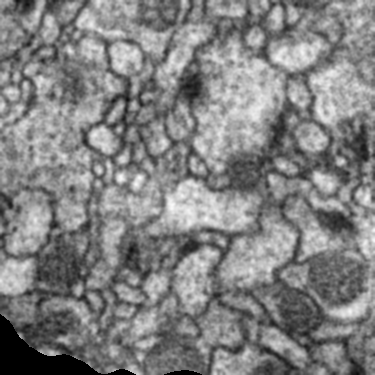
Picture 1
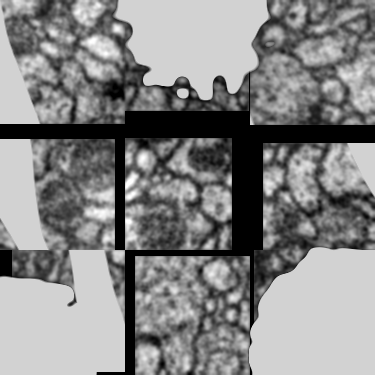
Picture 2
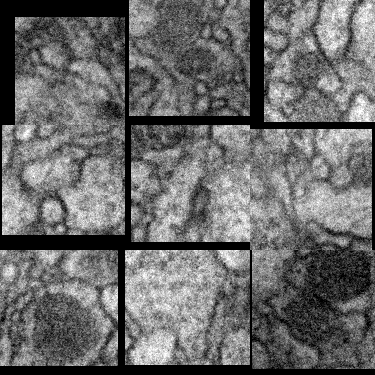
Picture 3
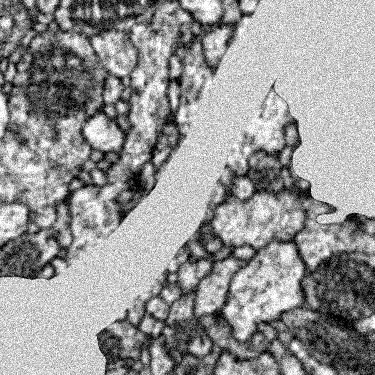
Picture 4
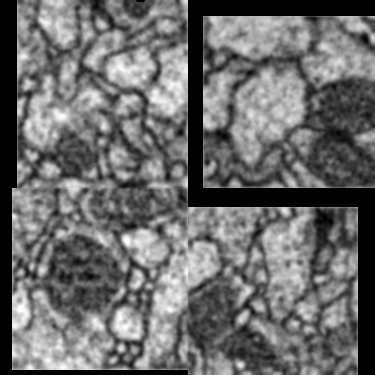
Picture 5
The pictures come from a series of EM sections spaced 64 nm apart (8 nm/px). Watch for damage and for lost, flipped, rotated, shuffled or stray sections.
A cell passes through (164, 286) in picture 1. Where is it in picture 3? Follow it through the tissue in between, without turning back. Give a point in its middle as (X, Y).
(302, 18)

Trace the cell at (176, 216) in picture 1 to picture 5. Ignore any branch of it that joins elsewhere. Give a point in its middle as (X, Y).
(260, 33)

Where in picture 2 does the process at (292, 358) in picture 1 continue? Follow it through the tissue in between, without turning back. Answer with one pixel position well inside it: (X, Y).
(55, 244)

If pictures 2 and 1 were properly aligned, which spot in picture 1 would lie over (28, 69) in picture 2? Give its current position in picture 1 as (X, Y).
(253, 202)

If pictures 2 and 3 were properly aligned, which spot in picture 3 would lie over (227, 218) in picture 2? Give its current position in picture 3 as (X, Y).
(143, 194)

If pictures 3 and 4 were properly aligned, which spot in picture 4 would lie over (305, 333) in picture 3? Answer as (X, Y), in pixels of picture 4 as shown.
(322, 353)

